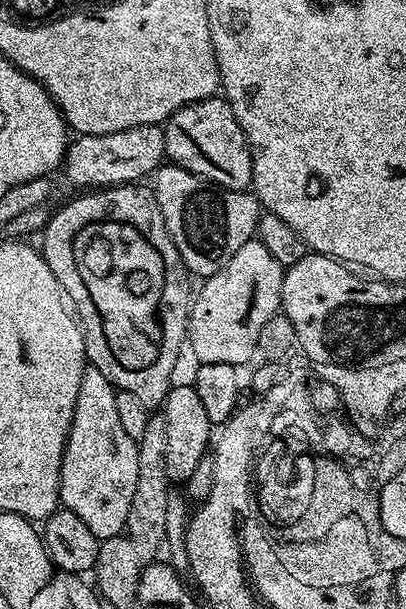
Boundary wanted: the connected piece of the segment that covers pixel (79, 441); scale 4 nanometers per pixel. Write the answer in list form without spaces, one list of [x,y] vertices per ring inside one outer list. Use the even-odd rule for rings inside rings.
[[[87,365],[84,376],[82,377],[82,387],[80,388],[80,396],[78,403],[74,409],[74,419],[72,420],[72,428],[70,435],[66,441],[64,448],[64,456],[62,457],[62,467],[60,468],[60,492],[58,493],[58,501],[63,507],[72,512],[76,512],[76,516],[80,516],[80,520],[84,520],[84,524],[92,532],[92,536],[96,536],[100,540],[105,540],[116,536],[124,528],[124,520],[128,520],[128,508],[132,508],[132,495],[136,493],[136,456],[138,455],[138,444],[132,440],[132,436],[128,436],[128,432],[124,432],[124,428],[120,428],[120,419],[116,413],[116,388],[104,376],[104,372],[100,372],[95,366]]]

